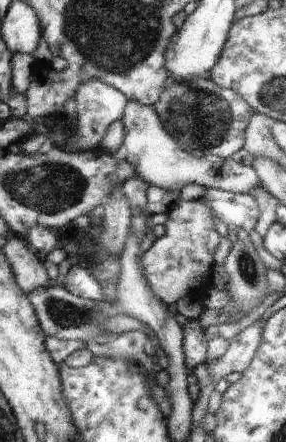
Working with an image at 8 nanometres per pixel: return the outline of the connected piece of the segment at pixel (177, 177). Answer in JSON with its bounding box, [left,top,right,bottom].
[121,100,262,194]

